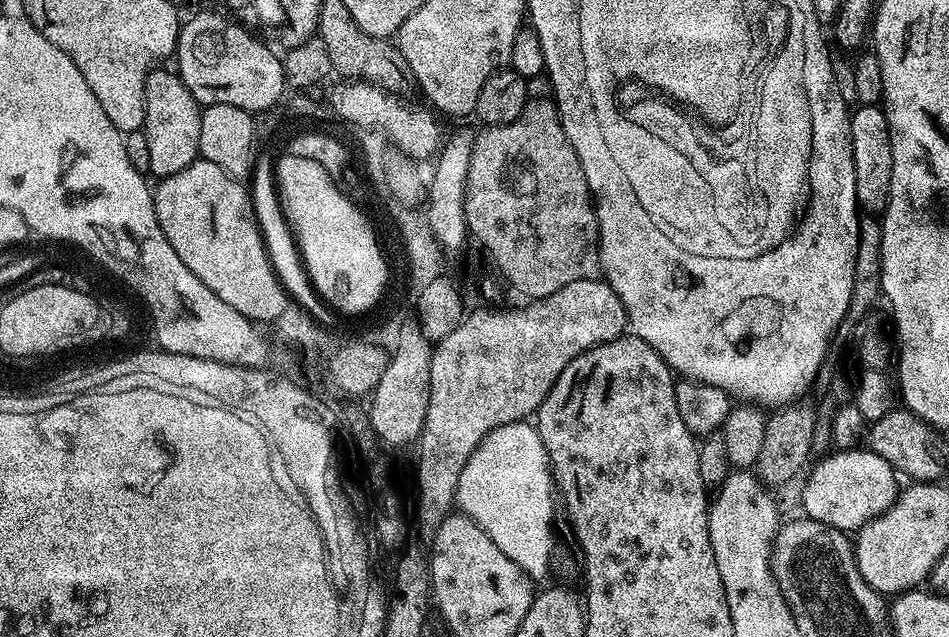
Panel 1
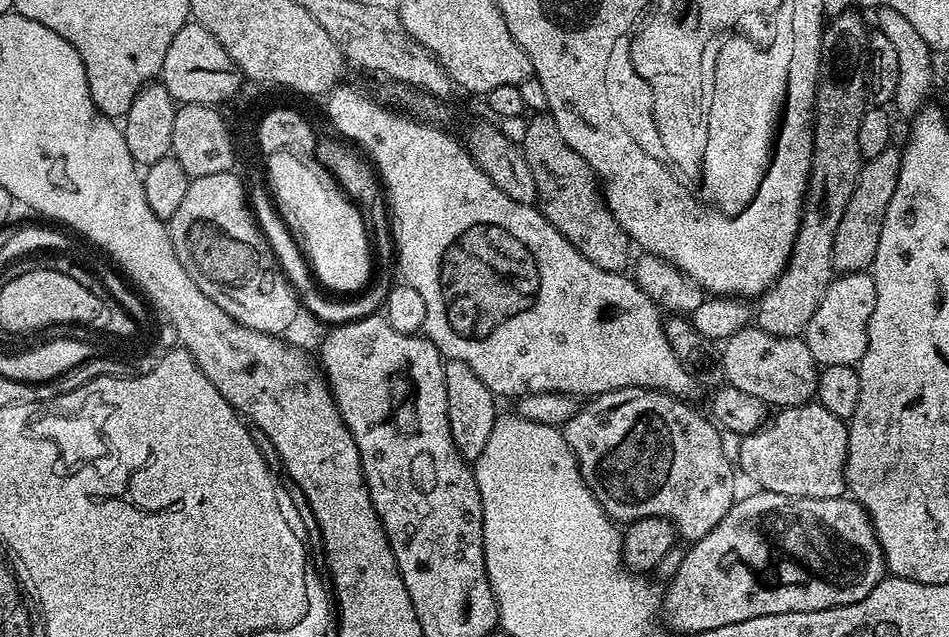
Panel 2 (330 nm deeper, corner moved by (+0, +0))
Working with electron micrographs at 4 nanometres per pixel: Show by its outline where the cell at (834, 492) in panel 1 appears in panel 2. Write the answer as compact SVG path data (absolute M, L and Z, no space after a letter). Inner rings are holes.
M809 402L801 404L799 408L779 409L764 427L743 437L739 444L739 471L744 471L756 483L757 489L802 498L845 495L848 426L821 404Z

